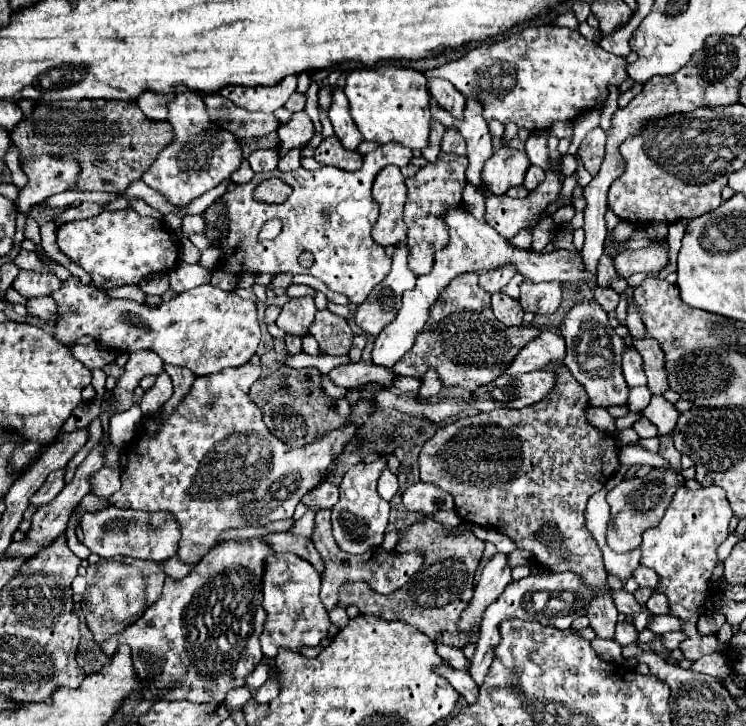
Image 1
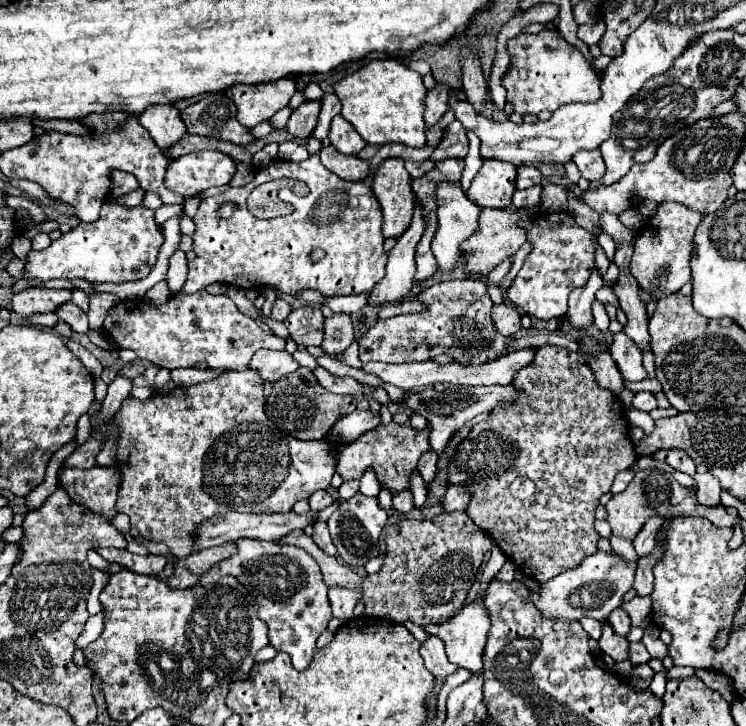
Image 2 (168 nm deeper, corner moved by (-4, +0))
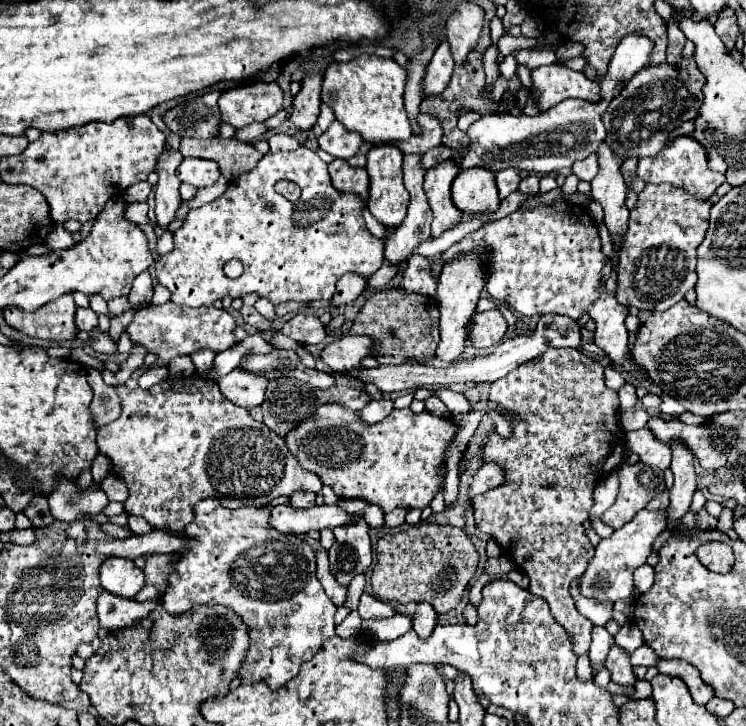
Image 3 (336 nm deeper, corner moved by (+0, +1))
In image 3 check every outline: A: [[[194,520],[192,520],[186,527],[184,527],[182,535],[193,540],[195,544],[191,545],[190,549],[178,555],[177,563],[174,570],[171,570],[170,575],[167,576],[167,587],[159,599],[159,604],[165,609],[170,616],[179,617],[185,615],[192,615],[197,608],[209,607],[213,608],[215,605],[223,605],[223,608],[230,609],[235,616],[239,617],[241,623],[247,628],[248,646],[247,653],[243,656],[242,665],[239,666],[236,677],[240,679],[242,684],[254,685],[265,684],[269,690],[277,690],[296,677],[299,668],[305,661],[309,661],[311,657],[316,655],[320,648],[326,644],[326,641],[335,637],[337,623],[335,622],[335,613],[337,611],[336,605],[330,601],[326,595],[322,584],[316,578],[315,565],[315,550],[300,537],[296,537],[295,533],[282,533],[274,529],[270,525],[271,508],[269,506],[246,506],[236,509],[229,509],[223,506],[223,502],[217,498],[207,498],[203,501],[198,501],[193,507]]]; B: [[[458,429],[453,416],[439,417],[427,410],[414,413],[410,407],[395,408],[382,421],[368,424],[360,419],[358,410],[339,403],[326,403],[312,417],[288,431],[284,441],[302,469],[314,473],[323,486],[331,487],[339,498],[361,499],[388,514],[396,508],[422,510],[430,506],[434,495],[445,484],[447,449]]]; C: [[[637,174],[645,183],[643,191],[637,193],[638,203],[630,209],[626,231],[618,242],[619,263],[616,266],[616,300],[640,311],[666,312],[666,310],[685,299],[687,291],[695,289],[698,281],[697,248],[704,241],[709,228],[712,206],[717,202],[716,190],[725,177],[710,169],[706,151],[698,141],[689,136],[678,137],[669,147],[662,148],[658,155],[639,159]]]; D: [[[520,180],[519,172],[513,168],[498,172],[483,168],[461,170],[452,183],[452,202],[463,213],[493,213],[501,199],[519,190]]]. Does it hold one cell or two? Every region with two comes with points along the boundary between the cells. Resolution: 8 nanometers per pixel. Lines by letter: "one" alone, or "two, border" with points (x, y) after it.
A: one
B: one
C: two, border (647, 184), (650, 182), (668, 182), (685, 187), (690, 192), (702, 197), (714, 196)
D: two, border (495, 172), (494, 186), (501, 198)

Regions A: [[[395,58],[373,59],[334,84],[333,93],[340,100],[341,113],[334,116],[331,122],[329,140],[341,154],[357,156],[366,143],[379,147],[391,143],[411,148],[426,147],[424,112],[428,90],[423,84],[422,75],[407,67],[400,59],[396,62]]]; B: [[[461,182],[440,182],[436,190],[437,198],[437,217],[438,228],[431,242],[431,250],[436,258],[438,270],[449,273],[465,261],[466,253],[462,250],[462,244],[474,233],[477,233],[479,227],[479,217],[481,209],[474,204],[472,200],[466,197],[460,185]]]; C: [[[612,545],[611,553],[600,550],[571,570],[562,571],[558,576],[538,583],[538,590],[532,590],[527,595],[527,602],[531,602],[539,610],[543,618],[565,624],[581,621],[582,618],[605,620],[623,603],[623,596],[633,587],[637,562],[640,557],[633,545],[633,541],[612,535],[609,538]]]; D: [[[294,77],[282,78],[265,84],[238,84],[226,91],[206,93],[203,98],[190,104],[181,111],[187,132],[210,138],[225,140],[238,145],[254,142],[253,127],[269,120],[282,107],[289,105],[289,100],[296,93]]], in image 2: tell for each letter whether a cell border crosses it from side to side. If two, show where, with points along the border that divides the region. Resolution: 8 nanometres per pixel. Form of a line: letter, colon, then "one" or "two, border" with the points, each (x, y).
A: two, border (341, 112), (341, 115), (366, 142)
B: one
C: two, border (613, 552), (615, 551), (625, 561), (633, 562), (636, 565)
D: two, border (225, 91), (225, 95), (235, 106), (236, 118), (251, 130)

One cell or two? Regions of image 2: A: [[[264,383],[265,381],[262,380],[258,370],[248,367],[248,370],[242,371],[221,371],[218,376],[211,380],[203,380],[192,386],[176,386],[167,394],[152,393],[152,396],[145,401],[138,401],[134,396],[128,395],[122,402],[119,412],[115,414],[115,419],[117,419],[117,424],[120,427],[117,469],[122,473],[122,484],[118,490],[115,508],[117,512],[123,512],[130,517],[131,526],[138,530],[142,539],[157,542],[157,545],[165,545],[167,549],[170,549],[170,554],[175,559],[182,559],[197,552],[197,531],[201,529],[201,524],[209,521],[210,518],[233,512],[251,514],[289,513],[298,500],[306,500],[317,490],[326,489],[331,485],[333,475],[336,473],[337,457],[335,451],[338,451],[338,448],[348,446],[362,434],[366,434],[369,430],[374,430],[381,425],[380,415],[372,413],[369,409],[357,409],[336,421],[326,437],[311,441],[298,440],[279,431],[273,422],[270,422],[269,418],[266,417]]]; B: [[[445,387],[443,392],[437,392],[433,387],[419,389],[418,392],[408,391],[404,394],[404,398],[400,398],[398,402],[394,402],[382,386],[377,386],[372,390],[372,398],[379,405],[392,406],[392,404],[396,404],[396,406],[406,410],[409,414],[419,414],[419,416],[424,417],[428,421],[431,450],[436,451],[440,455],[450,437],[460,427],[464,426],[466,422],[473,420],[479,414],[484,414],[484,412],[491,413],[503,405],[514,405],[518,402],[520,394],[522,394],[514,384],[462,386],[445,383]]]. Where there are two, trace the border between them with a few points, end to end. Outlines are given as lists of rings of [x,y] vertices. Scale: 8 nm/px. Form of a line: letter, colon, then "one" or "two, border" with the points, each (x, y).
A: one
B: one

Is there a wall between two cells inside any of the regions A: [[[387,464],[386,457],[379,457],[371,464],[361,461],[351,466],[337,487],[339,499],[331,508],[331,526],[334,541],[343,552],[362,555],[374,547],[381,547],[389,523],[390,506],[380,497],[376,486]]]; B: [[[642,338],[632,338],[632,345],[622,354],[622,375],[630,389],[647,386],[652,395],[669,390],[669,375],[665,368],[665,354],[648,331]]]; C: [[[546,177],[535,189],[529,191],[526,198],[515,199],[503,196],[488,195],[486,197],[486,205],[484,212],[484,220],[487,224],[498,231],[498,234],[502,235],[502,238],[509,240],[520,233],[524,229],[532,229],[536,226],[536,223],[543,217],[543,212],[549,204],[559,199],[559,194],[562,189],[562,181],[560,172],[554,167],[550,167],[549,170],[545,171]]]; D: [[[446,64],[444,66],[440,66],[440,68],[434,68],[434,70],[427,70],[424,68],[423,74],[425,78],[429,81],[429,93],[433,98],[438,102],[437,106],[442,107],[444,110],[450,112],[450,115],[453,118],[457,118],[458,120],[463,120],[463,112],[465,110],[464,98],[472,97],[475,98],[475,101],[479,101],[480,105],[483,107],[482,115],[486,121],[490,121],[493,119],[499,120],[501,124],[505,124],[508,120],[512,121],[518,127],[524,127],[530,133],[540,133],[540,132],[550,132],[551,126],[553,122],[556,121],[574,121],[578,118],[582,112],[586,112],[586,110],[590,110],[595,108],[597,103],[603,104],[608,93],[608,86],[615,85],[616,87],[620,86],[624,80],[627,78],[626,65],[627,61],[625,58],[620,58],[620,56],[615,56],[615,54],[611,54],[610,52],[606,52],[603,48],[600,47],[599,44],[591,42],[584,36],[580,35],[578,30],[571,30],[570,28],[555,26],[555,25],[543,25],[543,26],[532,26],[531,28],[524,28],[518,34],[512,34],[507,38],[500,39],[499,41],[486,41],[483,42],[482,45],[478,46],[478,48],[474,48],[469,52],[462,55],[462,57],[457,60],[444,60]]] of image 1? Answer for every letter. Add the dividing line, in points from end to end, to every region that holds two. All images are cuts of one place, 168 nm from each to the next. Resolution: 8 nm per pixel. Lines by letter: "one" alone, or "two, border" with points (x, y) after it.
A: one
B: two, border (631, 347), (637, 351), (641, 358), (647, 385)
C: one
D: two, border (428, 80), (434, 77), (446, 79), (464, 97)

